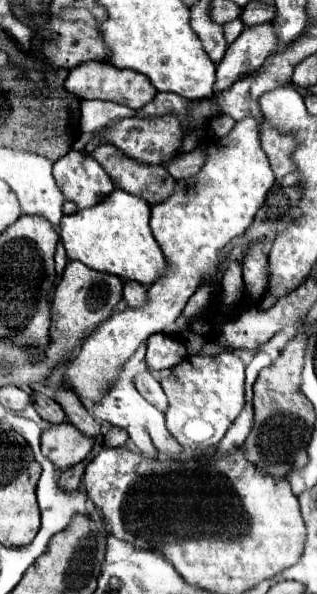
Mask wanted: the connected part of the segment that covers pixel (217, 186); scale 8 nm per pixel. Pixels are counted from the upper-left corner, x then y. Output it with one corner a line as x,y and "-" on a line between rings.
240,120
228,136
208,140
204,168
196,176
180,180
174,196
152,206
150,228
166,256
166,274
148,288
148,302
144,308
114,312
106,324
100,324
100,328
84,340
82,348
66,364
62,384
82,402
88,400
96,404
114,386
126,360
150,334
174,332
174,322
182,314
188,298
204,284
206,276
218,272
218,250
240,236
240,232
246,232
268,190
274,186
274,180
268,156
260,148
258,120

